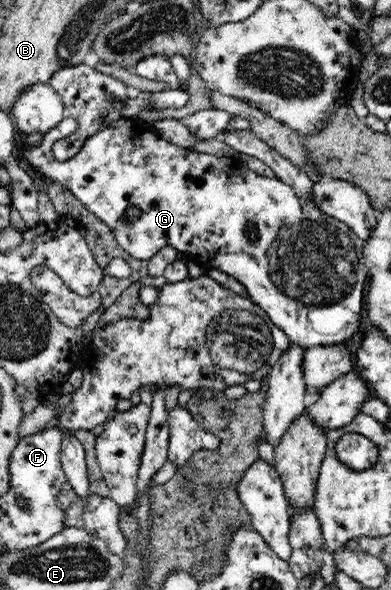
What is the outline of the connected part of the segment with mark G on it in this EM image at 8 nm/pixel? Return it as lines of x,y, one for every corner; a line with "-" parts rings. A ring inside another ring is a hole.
124,116
120,117
108,126
101,128
97,133
91,134
83,142
76,156
65,161
56,160
52,152
53,144
56,141
62,141
66,137
69,137
78,127
78,121
76,121
76,119
65,117
62,119
62,122
59,122
53,129
43,134
39,146
32,145
27,149
23,149
18,157
24,158
24,160
28,162
28,166
30,166
32,170
40,172
45,180
50,180
50,182
53,180
53,182
64,185
77,200
86,206
86,209
88,209
91,214
94,214
94,216
108,225
110,232
112,232
116,241
118,241
118,244
120,244
130,256
133,256
136,260
149,260
160,248
170,245
176,248
180,253
184,252
188,254
196,264
203,268
214,267
225,272
228,276
232,276
232,278
235,278
240,284
243,284
247,296
252,299
254,304
257,304
268,314
268,318
270,318
274,326
281,328
291,342
300,345
303,349
310,348
311,346
342,344
351,338
358,330
360,318
362,318
364,286
366,286
369,277
363,253
365,241
358,237
347,224
322,213
312,202
308,201
308,199
294,194
294,189
290,185
276,179
274,176
268,178
266,176
260,176
257,172
250,170
238,157
216,157
216,155
190,151
190,149
176,146
172,144
172,142
157,136
156,132
150,129
150,124
139,118
131,119
-
130,206
141,212
141,216
134,220
134,222
130,222
126,219
126,210
128,210
-
248,222
251,222
251,224
255,226
255,230
257,230
258,238
255,241
248,239
246,230

